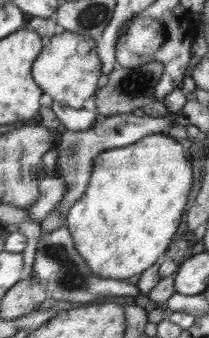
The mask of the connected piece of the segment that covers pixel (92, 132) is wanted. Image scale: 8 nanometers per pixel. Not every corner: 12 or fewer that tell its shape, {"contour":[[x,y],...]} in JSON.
{"contour":[[102,115],[86,130],[63,130],[52,174],[66,190],[66,216],[82,198],[98,156],[166,132],[164,117]]}

